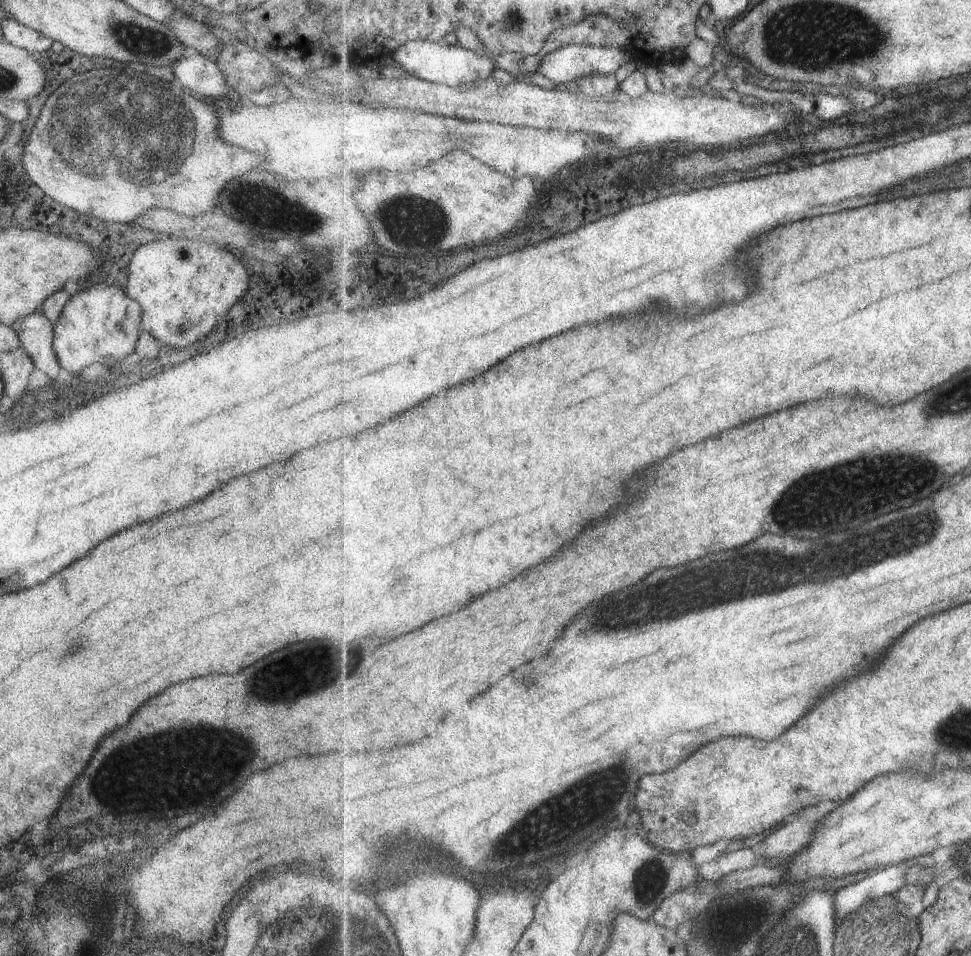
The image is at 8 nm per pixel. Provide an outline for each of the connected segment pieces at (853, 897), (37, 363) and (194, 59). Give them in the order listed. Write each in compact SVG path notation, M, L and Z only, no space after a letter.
M904 865L889 866L873 872L864 879L838 889L835 896L835 916L838 921L849 918L859 908L868 907L873 900L893 895L904 885Z
M37 308L35 312L17 318L9 326L17 334L20 346L33 360L33 366L50 380L57 378L62 366L52 349L52 323L45 318L43 310Z
M190 51L184 56L179 56L179 60L171 64L171 68L174 78L180 85L203 100L215 101L223 96L235 98L227 88L214 59Z

